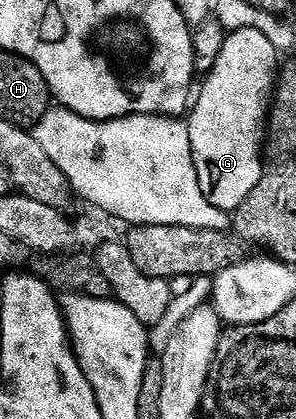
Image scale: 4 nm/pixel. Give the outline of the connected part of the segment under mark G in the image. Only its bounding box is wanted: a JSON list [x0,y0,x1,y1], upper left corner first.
[187,28,280,212]

